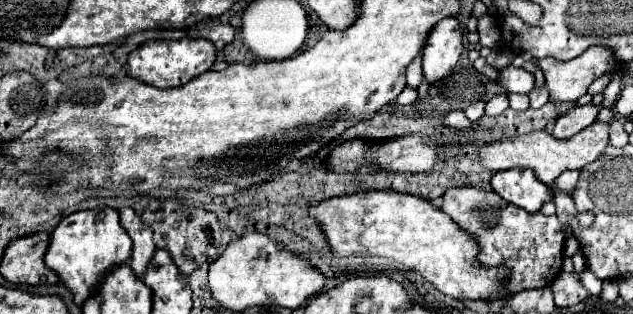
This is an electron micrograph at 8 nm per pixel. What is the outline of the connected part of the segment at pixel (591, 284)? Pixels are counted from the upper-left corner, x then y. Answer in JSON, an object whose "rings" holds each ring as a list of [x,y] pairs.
{"rings":[[[586,269],[581,274],[581,283],[587,289],[590,296],[599,296],[602,291],[602,283],[600,283],[600,279],[598,279],[591,271]]]}

